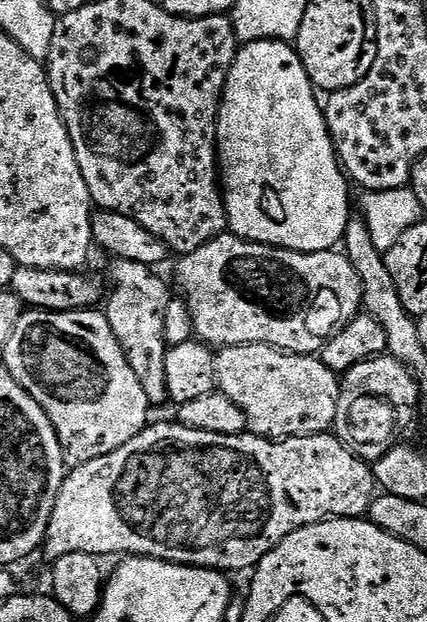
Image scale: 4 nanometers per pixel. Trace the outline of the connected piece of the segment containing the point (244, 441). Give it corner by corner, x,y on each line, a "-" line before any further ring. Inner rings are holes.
179,421
155,423
126,441
115,455
98,457
67,472
66,483
77,491
76,499
67,499
64,493
57,497
48,535
42,544
43,554
52,555
53,560
75,551
97,557
149,555
152,559
187,563
190,567
208,567
212,571
247,572
255,569
266,553
298,529
330,518
359,519
367,516
378,494
373,468
332,433
273,441
251,433
206,433
-
120,475
124,475
125,491
119,491
-
91,507
96,510
98,522
113,523
117,527
117,539
108,531
98,532
96,543
92,539
68,539
68,523
76,531
87,529
88,515
84,511

